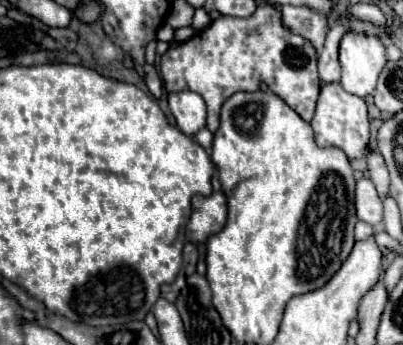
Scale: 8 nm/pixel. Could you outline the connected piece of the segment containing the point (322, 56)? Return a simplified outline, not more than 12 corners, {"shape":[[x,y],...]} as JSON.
{"shape":[[333,23],[319,53],[323,85],[339,83],[339,41],[347,29]]}

